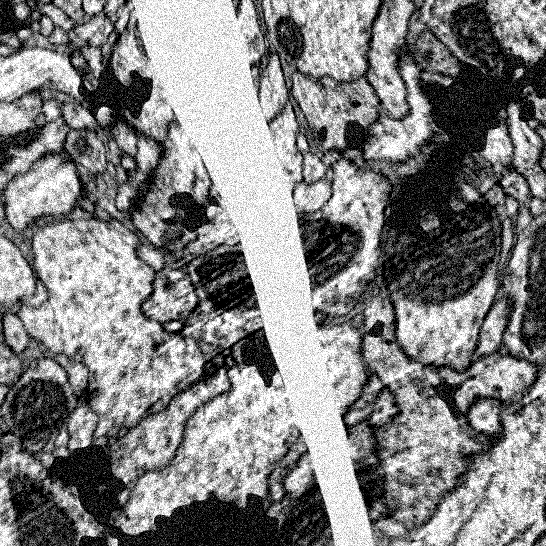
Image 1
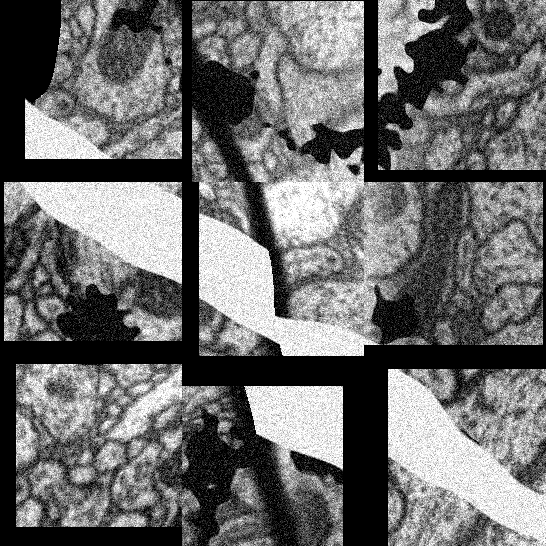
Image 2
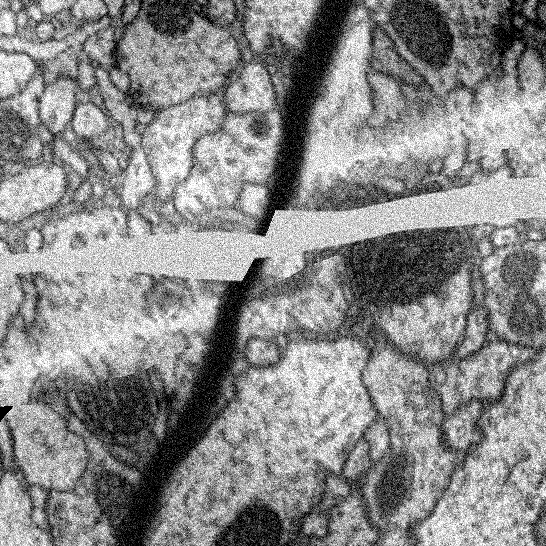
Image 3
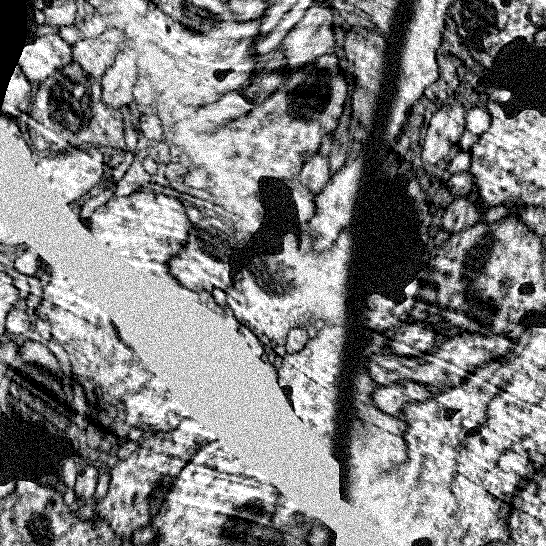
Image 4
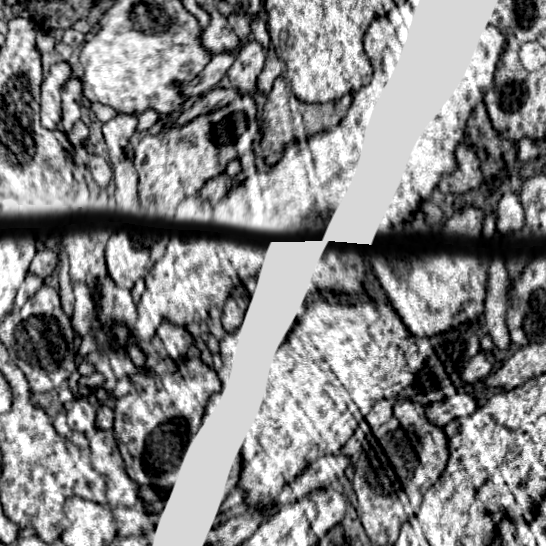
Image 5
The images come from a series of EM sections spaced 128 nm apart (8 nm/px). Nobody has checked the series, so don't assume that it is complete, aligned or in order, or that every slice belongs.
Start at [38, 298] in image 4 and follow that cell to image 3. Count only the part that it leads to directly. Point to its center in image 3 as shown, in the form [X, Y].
[33, 239]

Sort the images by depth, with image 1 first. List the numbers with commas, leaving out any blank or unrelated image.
1, 3, 4, 5, 2

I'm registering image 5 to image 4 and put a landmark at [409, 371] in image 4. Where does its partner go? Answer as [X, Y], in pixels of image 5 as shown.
[475, 385]

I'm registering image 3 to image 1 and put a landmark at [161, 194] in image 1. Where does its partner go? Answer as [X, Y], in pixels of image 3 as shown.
[161, 154]

